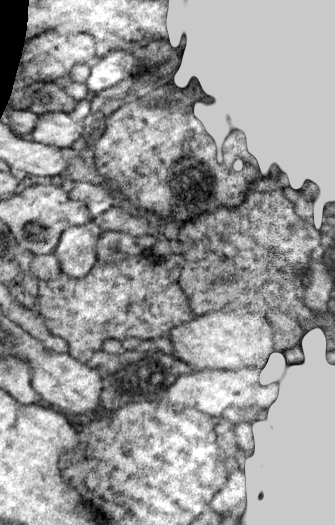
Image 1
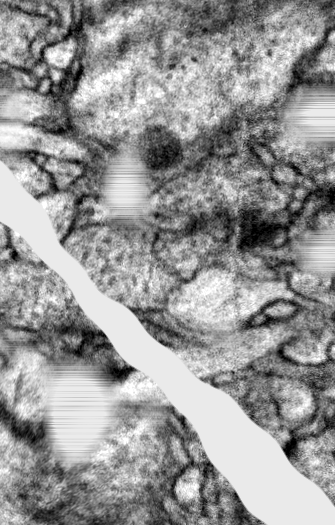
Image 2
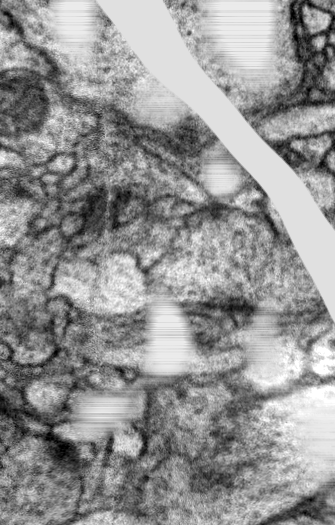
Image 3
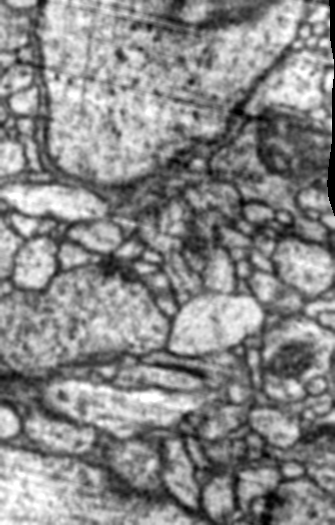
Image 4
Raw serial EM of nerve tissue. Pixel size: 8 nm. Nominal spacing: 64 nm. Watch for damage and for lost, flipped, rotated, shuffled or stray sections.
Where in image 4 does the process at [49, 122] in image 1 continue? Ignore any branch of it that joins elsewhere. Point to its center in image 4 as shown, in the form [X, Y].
[7, 158]

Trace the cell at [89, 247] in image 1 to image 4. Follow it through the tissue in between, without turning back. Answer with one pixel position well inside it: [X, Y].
[37, 261]

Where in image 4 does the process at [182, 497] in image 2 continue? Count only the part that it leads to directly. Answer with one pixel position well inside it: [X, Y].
[220, 497]

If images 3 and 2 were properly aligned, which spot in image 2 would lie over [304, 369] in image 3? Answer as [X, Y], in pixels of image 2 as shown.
[3, 397]

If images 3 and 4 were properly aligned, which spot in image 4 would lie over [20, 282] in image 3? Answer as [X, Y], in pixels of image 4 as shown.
[296, 321]

